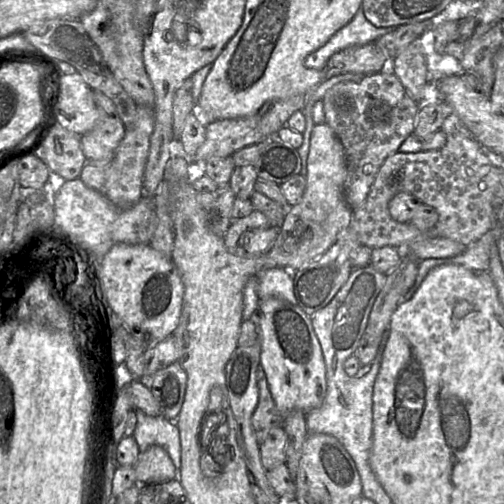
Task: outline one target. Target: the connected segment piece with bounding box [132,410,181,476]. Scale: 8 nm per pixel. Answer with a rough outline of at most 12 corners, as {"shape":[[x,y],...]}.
{"shape":[[136,410],[132,436],[140,452],[161,446],[181,467],[179,430],[163,416]]}

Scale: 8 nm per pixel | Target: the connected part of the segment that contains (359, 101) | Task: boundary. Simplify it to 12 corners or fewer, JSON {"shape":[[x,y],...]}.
{"shape":[[394,74],[323,99],[346,157],[344,197],[363,204],[413,133],[419,104]]}

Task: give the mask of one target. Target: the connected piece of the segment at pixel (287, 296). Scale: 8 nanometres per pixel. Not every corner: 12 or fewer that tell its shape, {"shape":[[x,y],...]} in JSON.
{"shape":[[282,267],[260,272],[259,299],[296,305],[294,282]]}

